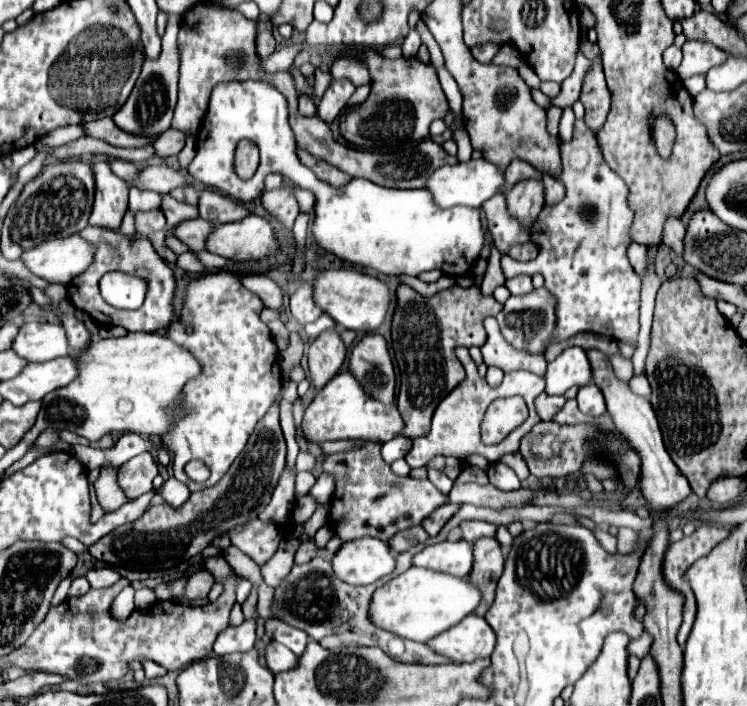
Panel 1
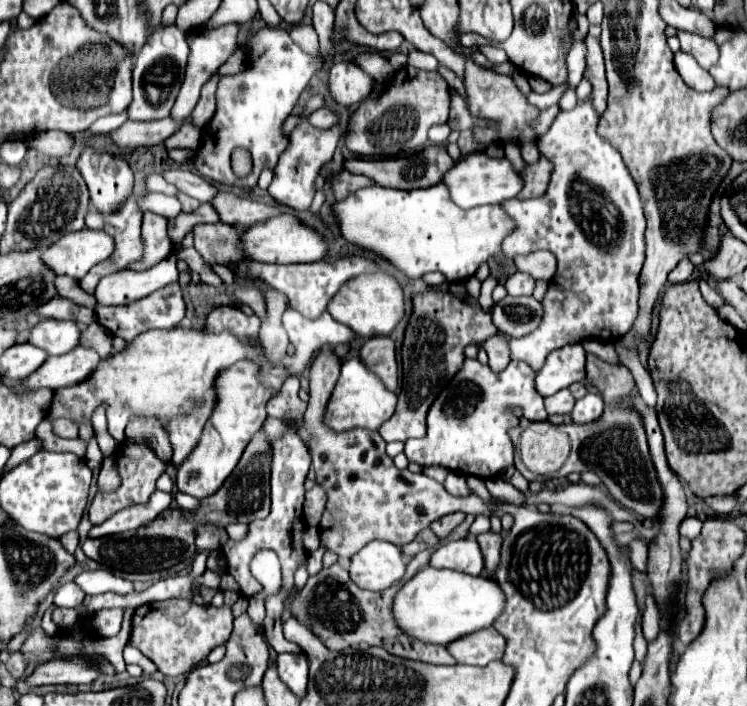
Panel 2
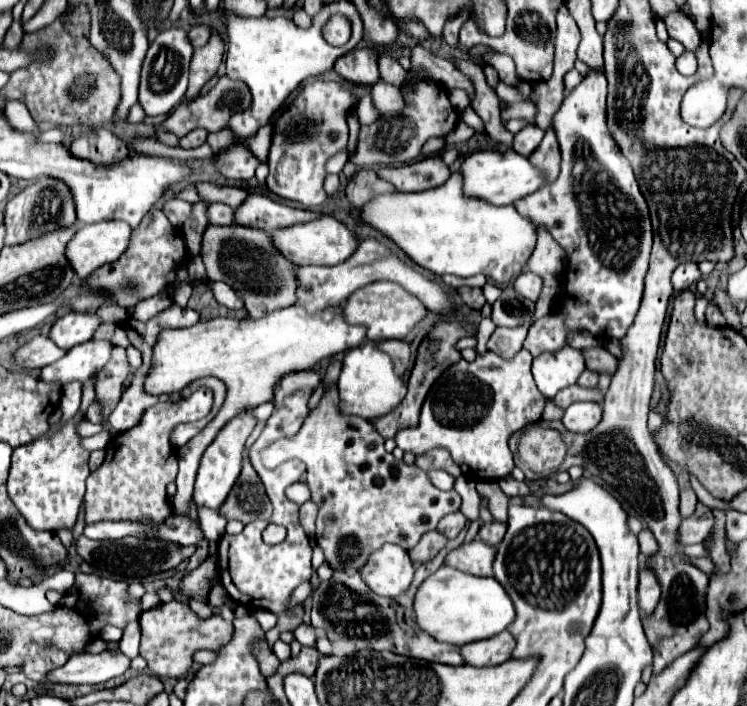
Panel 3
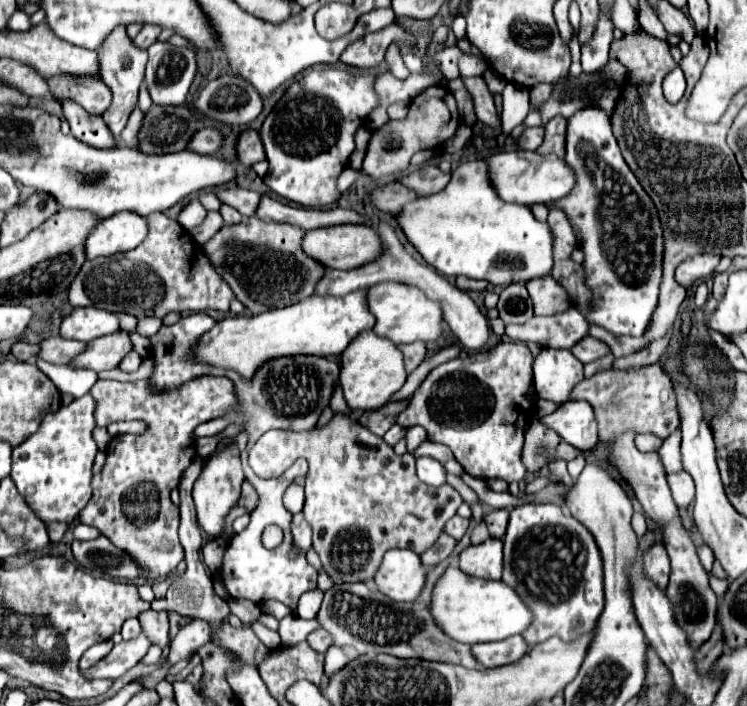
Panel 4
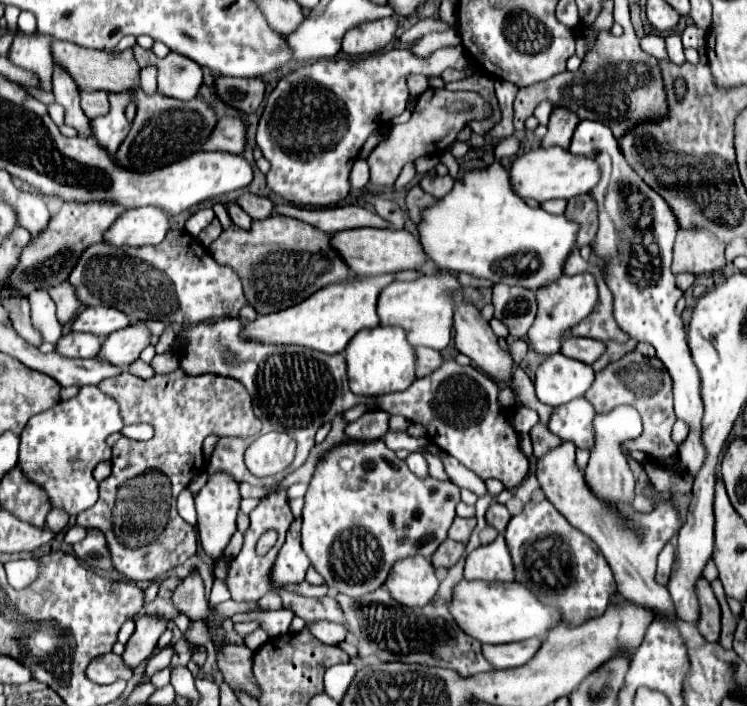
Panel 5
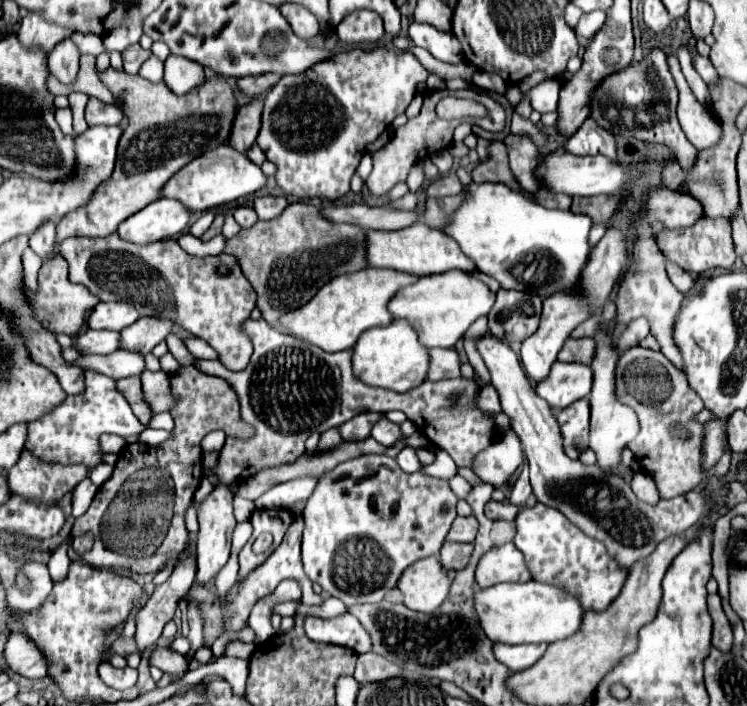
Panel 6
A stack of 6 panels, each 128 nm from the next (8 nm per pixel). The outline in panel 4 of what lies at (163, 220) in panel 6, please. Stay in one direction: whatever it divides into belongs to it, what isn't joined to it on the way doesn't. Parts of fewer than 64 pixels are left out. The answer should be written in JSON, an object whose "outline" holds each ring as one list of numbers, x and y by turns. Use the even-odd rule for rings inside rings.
{"outline":[[118,212,90,232,86,244,86,258,94,260,96,256,112,256,116,252,134,250,148,236,148,220,136,212]]}

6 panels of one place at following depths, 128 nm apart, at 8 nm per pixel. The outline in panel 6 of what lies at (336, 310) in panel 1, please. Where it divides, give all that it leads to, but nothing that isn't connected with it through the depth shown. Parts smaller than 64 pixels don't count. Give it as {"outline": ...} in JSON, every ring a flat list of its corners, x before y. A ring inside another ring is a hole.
{"outline":[[448,270,436,276,422,276,416,284,402,288,392,298,390,312,394,318,406,318,426,348,452,348,478,318,488,316,494,300,496,294,478,278,464,270]]}

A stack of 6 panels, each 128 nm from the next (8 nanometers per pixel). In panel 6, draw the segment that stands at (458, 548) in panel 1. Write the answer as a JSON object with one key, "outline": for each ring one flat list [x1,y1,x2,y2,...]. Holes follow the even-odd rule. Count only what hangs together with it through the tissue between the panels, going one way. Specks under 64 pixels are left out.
{"outline":[[512,542,492,548,488,554,482,556,476,568,478,588,490,588,500,582,528,582,528,580,532,580,532,574,526,566,524,556]]}

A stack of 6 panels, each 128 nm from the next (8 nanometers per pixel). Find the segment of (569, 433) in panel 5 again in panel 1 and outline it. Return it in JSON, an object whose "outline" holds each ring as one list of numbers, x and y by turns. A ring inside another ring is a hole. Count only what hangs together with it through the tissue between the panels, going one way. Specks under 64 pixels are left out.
{"outline":[[592,382,582,386,576,398,578,398,580,412,584,412,588,416,602,416,606,412,604,396,600,396,600,388,596,388,596,384,592,384]]}

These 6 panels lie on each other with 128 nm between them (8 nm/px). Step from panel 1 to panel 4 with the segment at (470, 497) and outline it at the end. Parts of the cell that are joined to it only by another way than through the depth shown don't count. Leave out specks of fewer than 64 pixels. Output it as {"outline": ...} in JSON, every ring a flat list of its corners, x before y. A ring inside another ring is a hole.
{"outline":[[428,456,416,458,416,474,428,486,442,486,442,484,446,484,444,466,438,460,434,460,434,458,428,458]]}

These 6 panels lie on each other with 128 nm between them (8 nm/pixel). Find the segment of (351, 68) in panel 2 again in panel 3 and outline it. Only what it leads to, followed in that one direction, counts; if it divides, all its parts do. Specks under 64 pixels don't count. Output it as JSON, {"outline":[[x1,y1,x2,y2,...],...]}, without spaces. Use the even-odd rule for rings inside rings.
{"outline":[[354,48,352,52,340,56,334,64,334,70,356,84,374,86,380,80,378,74,378,54,374,48]]}

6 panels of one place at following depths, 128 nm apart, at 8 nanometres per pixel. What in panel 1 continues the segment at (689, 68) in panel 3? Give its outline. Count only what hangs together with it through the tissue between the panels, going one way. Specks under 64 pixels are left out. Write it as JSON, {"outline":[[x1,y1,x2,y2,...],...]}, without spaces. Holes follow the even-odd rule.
{"outline":[[694,74,692,78,684,80,684,86,690,92,690,96,698,96,698,92,706,88,706,76,704,74]]}

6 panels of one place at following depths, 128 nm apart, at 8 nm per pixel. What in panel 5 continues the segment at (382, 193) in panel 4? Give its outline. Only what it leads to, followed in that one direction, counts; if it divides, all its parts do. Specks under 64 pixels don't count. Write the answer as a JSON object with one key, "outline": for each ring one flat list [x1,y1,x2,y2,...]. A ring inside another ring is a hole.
{"outline":[[414,186,414,188,406,194,406,210,410,212,410,216,412,216,412,220,414,220,416,224,420,224,422,212,424,212,426,208,434,206,436,202,438,202,438,200,436,200,434,196,426,194,420,186]]}

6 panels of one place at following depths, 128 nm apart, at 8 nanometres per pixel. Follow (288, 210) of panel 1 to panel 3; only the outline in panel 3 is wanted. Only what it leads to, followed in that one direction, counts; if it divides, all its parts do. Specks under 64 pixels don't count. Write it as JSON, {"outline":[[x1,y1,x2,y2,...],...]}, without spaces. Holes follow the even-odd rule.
{"outline":[[308,80,300,94,294,98,294,102,274,120,274,134,272,134,272,146,268,154,268,166,270,166,270,178,266,178,266,186,270,192,278,194,280,198,300,202,304,208,316,208,322,202,326,202,324,192,324,178,326,178,326,162,346,148,348,142,348,122,346,114,358,104,358,98,354,92,346,90,340,82,334,80]]}

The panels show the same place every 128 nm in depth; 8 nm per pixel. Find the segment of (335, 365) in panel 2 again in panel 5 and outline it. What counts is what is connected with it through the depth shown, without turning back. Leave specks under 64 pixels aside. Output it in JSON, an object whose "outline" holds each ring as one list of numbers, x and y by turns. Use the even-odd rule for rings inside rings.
{"outline":[[284,432,258,436,246,450,246,466,254,475,267,477,288,469,296,452,296,443],[376,440,376,442,370,442,370,444,344,444,344,446,336,446,334,450,330,450,318,464,312,480,310,480,310,486,308,486,307,493,304,497,304,507,302,510,302,548,306,552,306,556,310,558,310,564,316,568,316,572,324,578,326,586,332,588,334,592,340,592,340,594,346,594,350,598,358,598,358,596,364,596,364,594,370,594,370,592,376,592,388,578,392,566,398,562,398,560,404,560,408,556,432,556,436,552,436,548,446,540,448,536,448,530,450,530,450,524,454,520,454,508,456,504,460,502,460,490,456,484,448,482,448,480,436,480,432,476,426,476,426,478,420,478,416,474,412,474,408,470,408,466,404,464,404,460,400,460,392,450,386,448,386,444,382,440]]}

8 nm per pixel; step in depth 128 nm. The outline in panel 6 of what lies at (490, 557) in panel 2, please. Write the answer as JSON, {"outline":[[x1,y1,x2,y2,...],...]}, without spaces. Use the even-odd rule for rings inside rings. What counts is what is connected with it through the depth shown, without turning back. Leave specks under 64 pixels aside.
{"outline":[[490,500,486,504,486,516,490,520,516,520,518,512,520,512,520,508,510,504,510,502,494,502,494,500]]}

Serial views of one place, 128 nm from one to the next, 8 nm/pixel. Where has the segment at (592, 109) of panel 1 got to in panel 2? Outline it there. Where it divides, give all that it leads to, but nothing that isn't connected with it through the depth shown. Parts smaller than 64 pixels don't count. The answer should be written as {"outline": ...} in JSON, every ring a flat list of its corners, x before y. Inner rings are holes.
{"outline":[[586,36,584,40,586,44,586,72,584,76,590,78,592,82,592,96,594,96,594,104,598,112,604,112,606,108,606,76,604,76,604,58,602,58,602,48,598,38,594,36]]}

